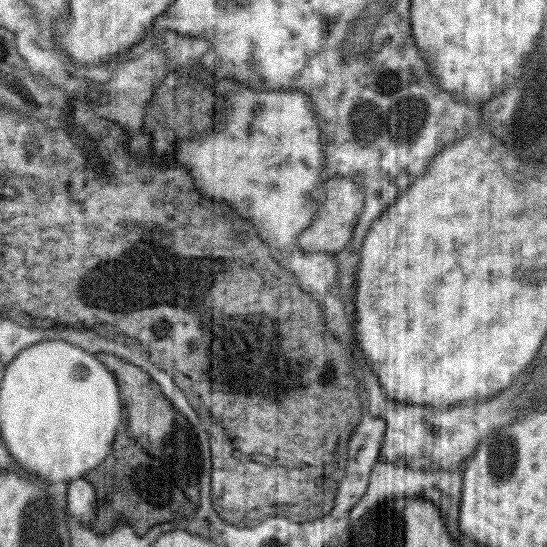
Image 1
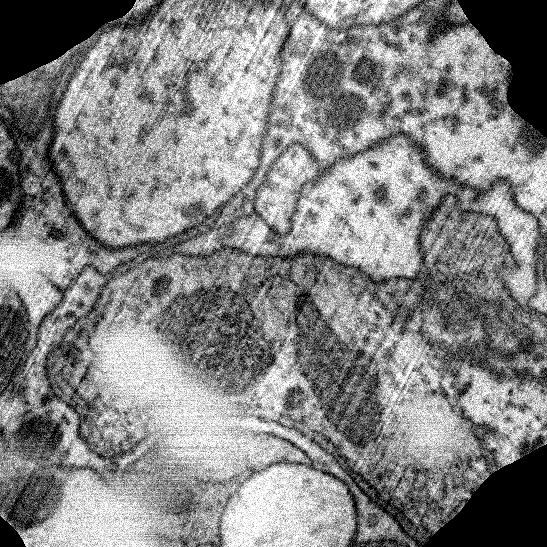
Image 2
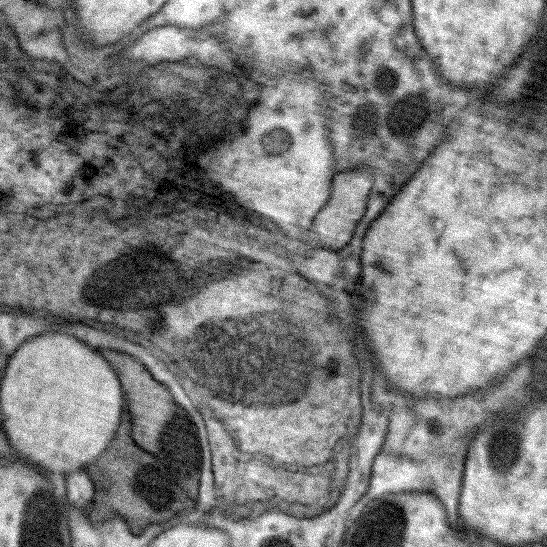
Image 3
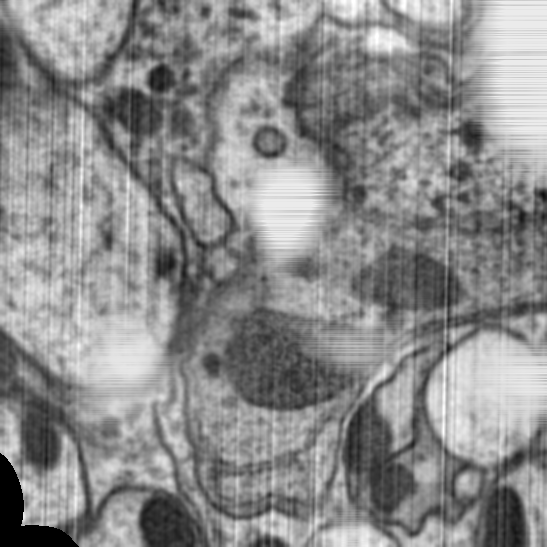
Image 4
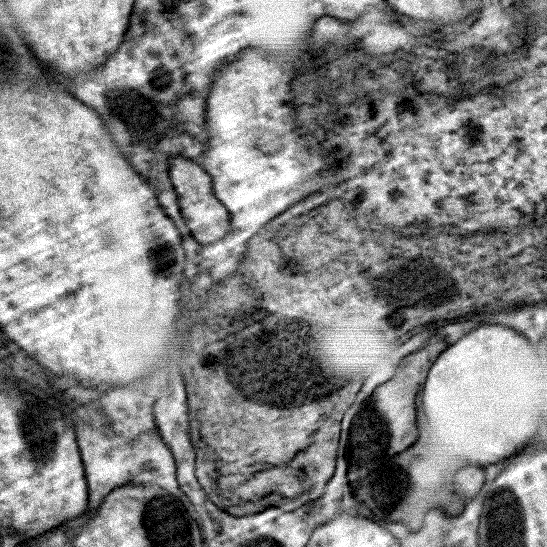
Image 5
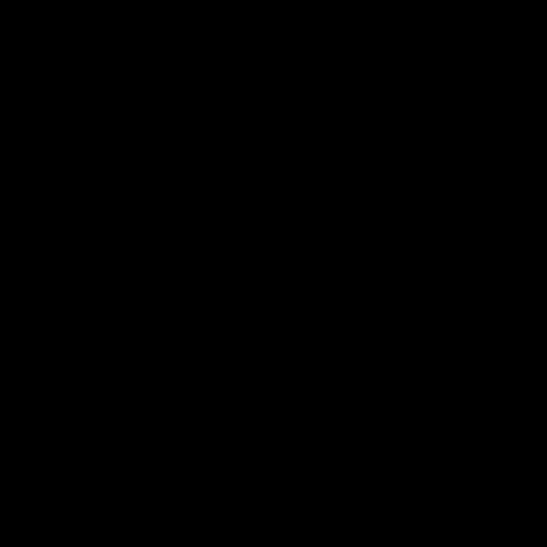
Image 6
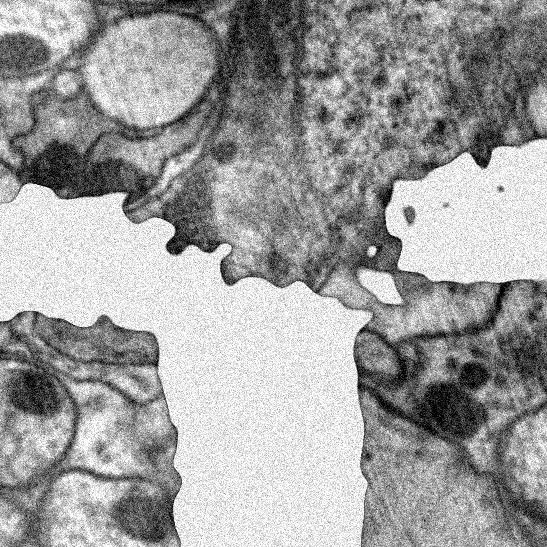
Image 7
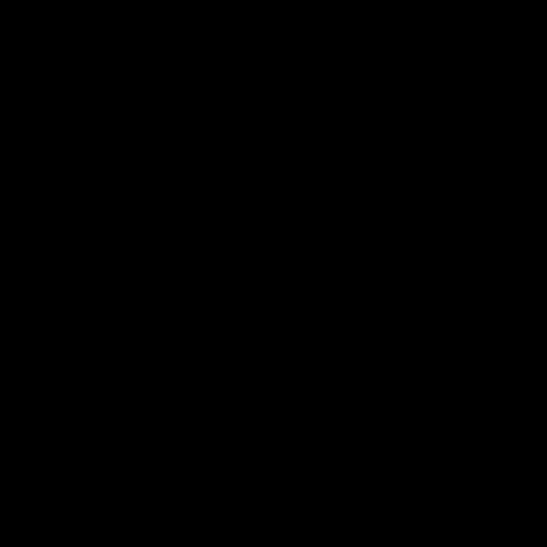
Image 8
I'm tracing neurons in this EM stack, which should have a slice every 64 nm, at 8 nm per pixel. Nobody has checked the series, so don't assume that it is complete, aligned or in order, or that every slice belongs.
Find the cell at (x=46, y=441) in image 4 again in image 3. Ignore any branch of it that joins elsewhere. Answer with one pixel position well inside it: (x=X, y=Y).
(x=527, y=478)

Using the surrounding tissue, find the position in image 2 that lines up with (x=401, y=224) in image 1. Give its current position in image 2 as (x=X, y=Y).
(x=240, y=141)

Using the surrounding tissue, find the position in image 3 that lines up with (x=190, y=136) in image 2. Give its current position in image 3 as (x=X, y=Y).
(x=434, y=262)

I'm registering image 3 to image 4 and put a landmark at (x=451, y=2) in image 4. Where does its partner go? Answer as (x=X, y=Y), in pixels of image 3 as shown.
(x=95, y=2)

